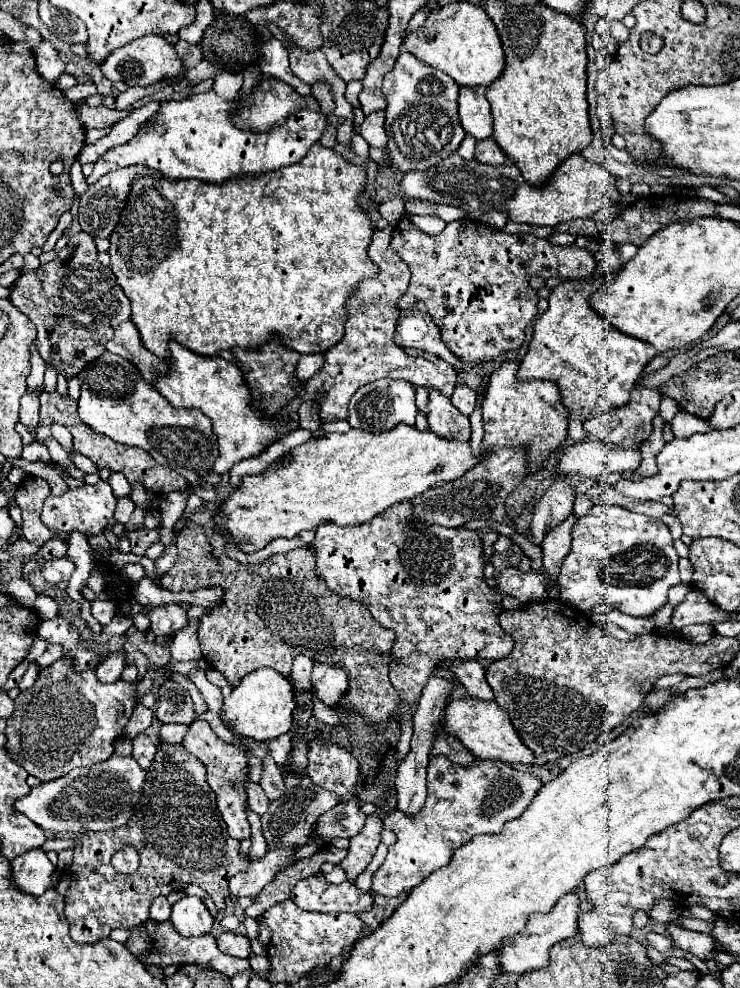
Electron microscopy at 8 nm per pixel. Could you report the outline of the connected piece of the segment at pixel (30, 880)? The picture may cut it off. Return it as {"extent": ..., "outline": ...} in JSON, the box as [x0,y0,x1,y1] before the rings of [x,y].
{"extent":[11,848,55,896],"outline":[[[33,848],[23,856],[11,860],[11,868],[15,884],[19,886],[19,890],[23,888],[23,892],[27,894],[41,896],[53,884],[51,874],[55,872],[55,866],[41,848]]]}

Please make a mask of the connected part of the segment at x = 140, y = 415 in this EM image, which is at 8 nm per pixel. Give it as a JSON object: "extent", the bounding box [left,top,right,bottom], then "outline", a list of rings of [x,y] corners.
{"extent":[79,352,219,486],"outline":[[[105,352],[99,360],[93,360],[79,372],[81,396],[79,396],[79,418],[115,442],[139,446],[157,460],[157,464],[179,472],[191,486],[199,486],[201,480],[211,472],[219,444],[211,428],[211,420],[197,408],[175,408],[165,400],[147,380],[143,380],[139,368],[121,356]]]}

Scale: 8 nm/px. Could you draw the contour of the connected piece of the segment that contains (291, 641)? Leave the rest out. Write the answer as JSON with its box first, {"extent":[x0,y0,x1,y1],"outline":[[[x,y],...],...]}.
{"extent":[161,524,399,722],"outline":[[[189,524],[177,536],[177,562],[163,576],[161,586],[172,592],[192,592],[213,586],[221,586],[225,590],[221,604],[217,604],[211,614],[201,618],[199,646],[209,666],[225,674],[231,686],[237,686],[245,674],[263,666],[275,668],[283,676],[289,676],[293,658],[299,654],[307,654],[317,662],[335,662],[345,666],[345,670],[349,672],[349,692],[341,700],[343,708],[367,716],[369,722],[381,722],[397,716],[399,696],[389,682],[389,664],[385,660],[385,654],[391,650],[395,634],[377,624],[375,618],[367,612],[367,608],[359,604],[359,600],[341,598],[327,590],[323,580],[315,572],[315,556],[309,548],[273,554],[259,566],[239,566],[237,562],[227,558],[223,550],[217,550],[207,542],[201,526]]]}

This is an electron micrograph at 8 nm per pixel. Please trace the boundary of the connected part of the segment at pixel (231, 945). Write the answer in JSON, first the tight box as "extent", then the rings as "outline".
{"extent":[217,932,251,958],"outline":[[[223,932],[217,938],[219,950],[231,956],[239,956],[239,958],[249,958],[251,956],[251,942],[247,936],[243,934],[235,934],[235,932]]]}

